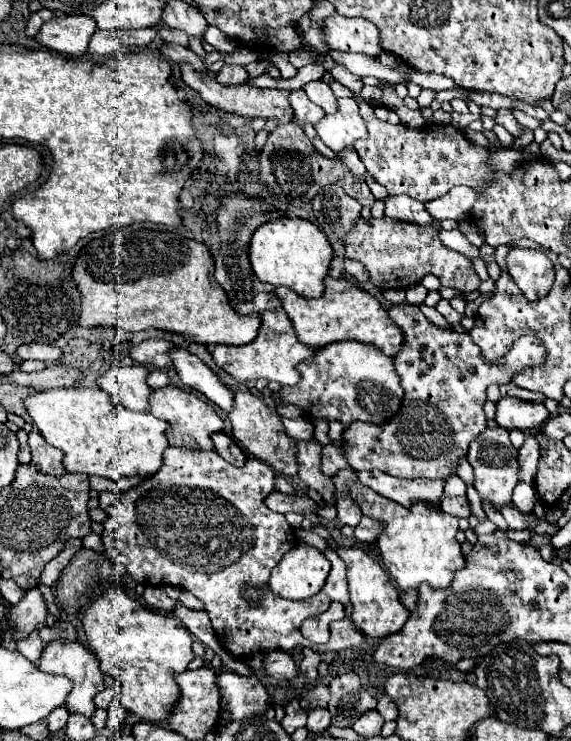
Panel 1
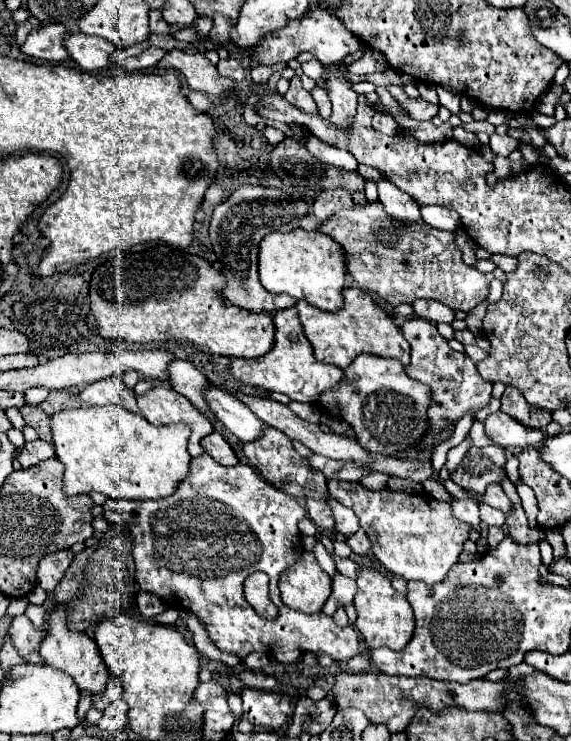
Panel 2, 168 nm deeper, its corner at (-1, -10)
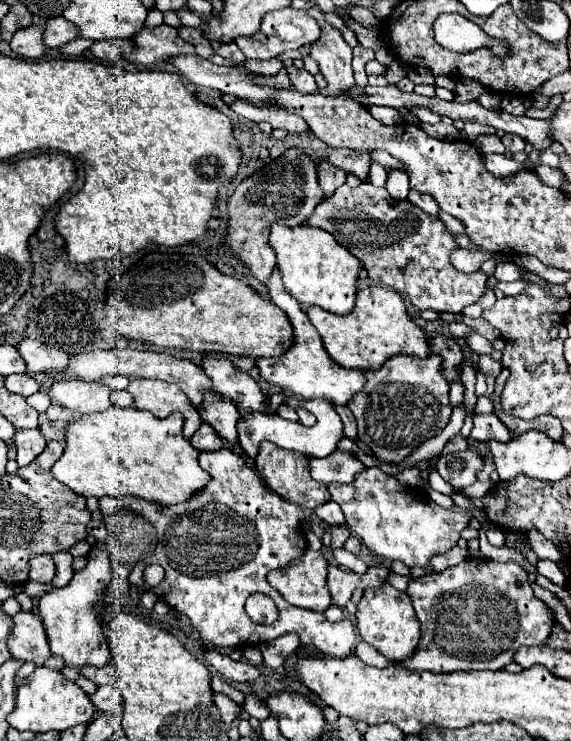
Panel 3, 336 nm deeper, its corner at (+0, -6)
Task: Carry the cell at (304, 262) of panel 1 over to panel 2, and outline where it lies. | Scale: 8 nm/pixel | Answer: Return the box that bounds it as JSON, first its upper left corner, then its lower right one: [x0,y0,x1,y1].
[258,229,344,311]

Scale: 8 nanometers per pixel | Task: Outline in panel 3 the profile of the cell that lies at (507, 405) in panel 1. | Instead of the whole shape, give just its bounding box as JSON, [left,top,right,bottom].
[471,413,513,441]

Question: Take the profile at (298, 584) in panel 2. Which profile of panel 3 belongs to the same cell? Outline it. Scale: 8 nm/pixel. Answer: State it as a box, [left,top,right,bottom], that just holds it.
[267,549,331,613]

